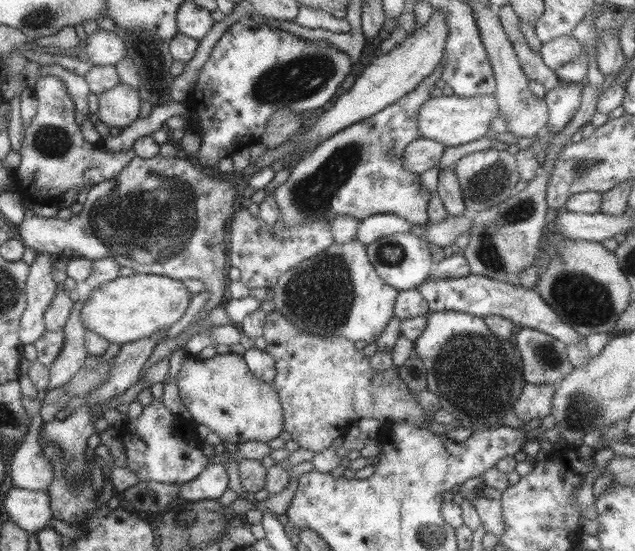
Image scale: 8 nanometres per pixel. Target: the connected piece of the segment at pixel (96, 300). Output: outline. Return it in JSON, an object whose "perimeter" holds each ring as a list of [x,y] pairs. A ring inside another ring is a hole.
{"perimeter":[[[137,272],[129,276],[118,275],[89,291],[79,311],[79,318],[83,327],[91,329],[111,344],[121,345],[171,327],[185,313],[191,296],[181,280]]]}

